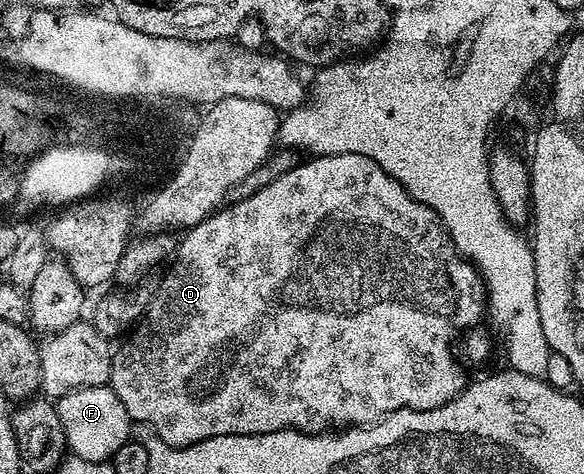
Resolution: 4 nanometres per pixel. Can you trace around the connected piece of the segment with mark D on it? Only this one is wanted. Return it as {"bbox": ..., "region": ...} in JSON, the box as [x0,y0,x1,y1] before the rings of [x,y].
{"bbox":[108,154,488,448],"region":[[[360,154],[306,158],[303,164],[302,161],[295,163],[272,183],[256,190],[256,194],[219,207],[181,237],[170,266],[170,273],[163,278],[158,293],[145,305],[140,323],[125,337],[126,345],[114,352],[114,369],[108,386],[116,398],[124,402],[124,410],[128,410],[131,421],[147,424],[153,435],[174,448],[186,448],[201,440],[228,434],[251,436],[285,428],[322,434],[343,426],[369,426],[405,408],[423,412],[447,404],[460,395],[468,383],[450,343],[457,332],[458,336],[481,325],[482,315],[485,317],[488,312],[486,286],[478,269],[451,244],[439,216],[412,199],[408,190],[372,162],[372,158]]]}

